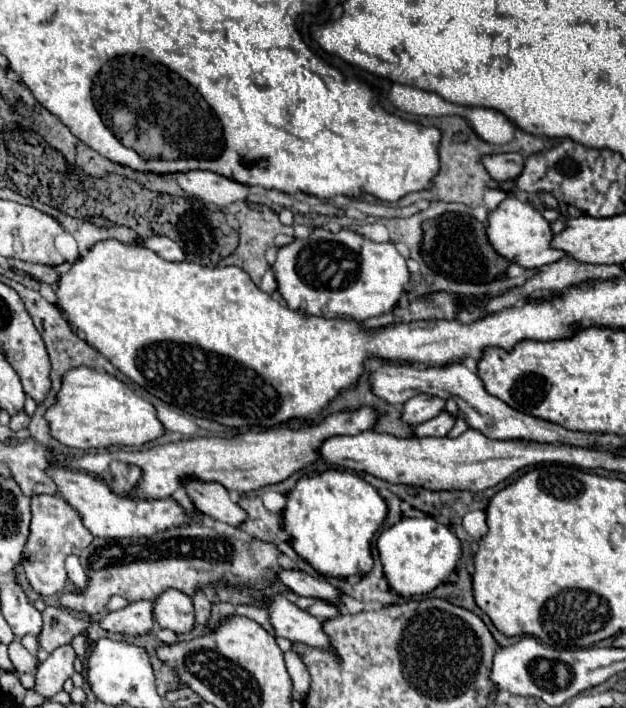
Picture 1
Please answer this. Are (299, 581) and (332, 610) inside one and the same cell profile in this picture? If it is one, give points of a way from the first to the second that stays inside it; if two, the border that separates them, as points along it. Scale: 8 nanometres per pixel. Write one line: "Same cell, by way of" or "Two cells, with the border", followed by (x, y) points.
Two cells, with the border (295, 597), (318, 598), (321, 600), (326, 600), (327, 602), (341, 604)

